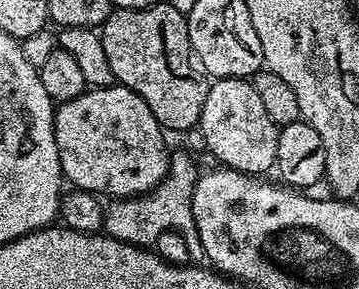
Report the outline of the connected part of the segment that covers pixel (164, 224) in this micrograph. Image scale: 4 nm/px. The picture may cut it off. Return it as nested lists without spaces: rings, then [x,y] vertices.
[[[174,153],[169,160],[169,170],[165,178],[148,194],[138,194],[136,198],[119,198],[108,203],[104,211],[104,233],[120,242],[129,242],[133,246],[152,247],[168,230],[178,230],[187,244],[190,259],[204,259],[203,244],[195,228],[191,212],[191,196],[199,177],[199,169],[188,153]]]

